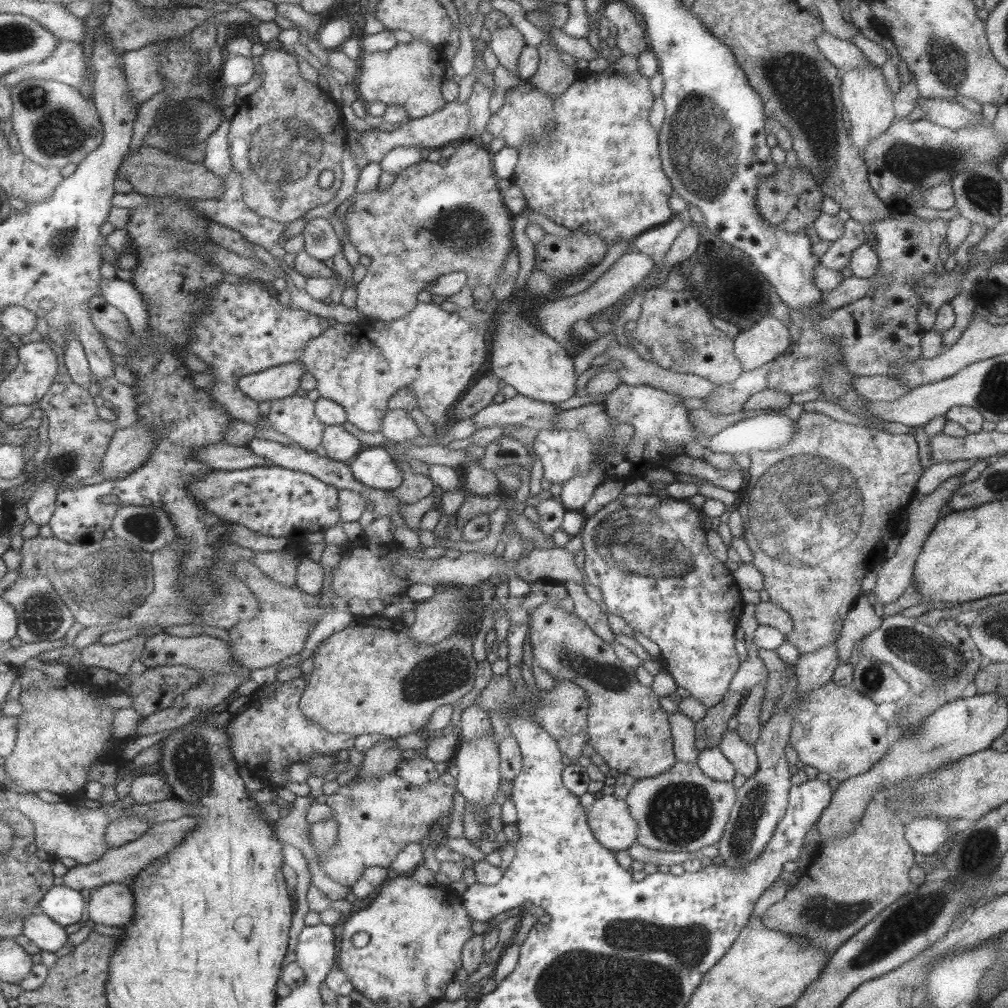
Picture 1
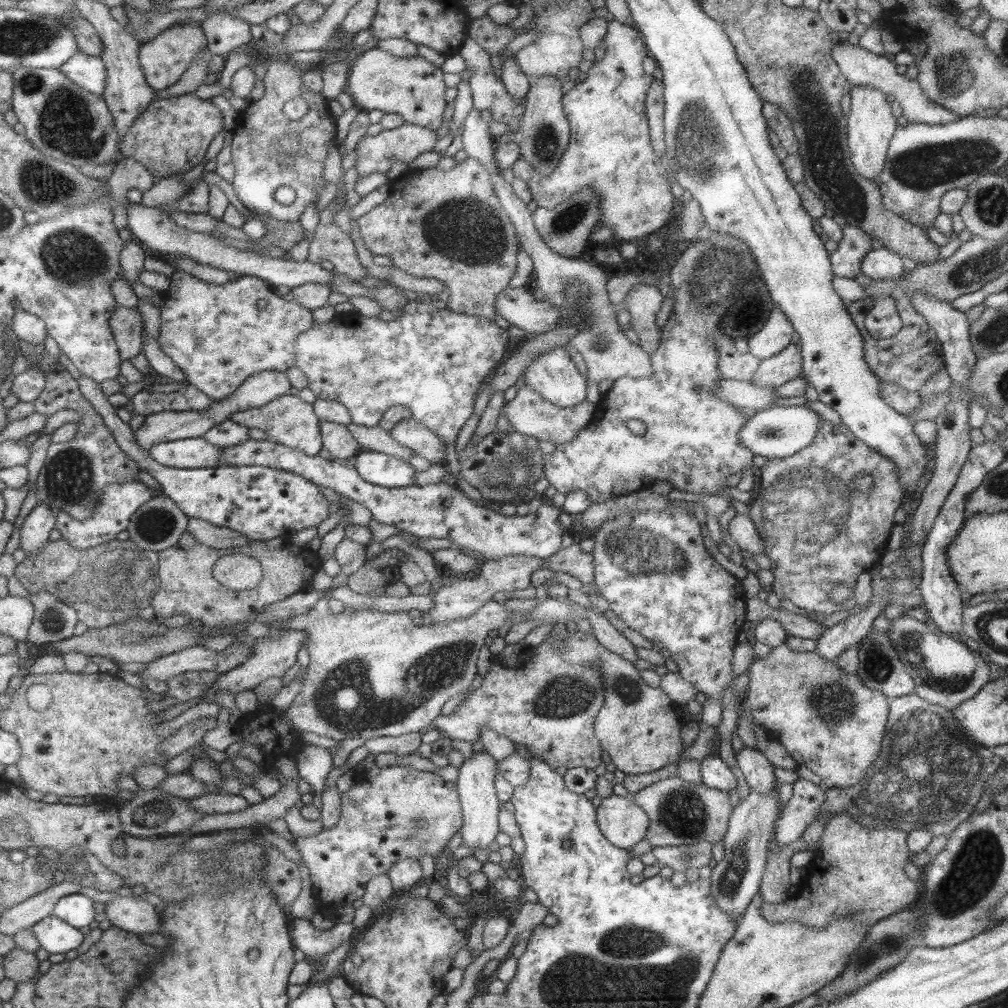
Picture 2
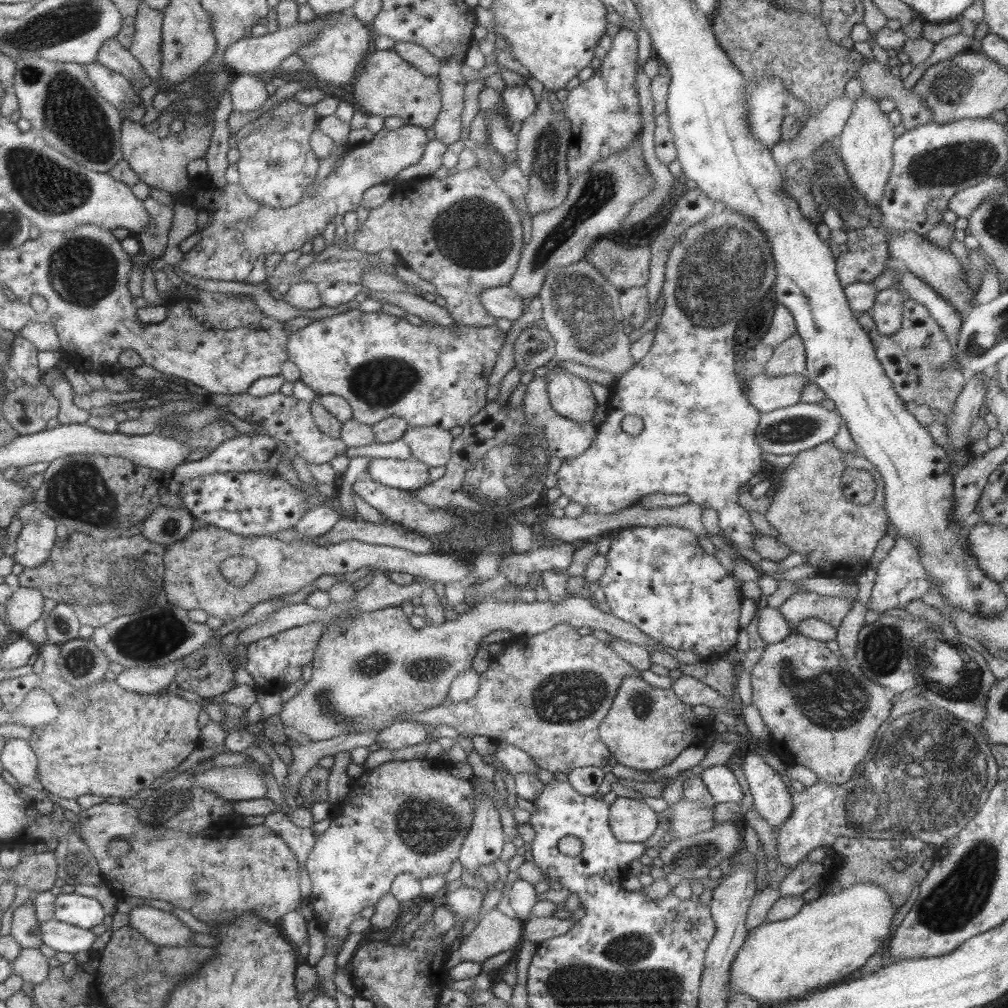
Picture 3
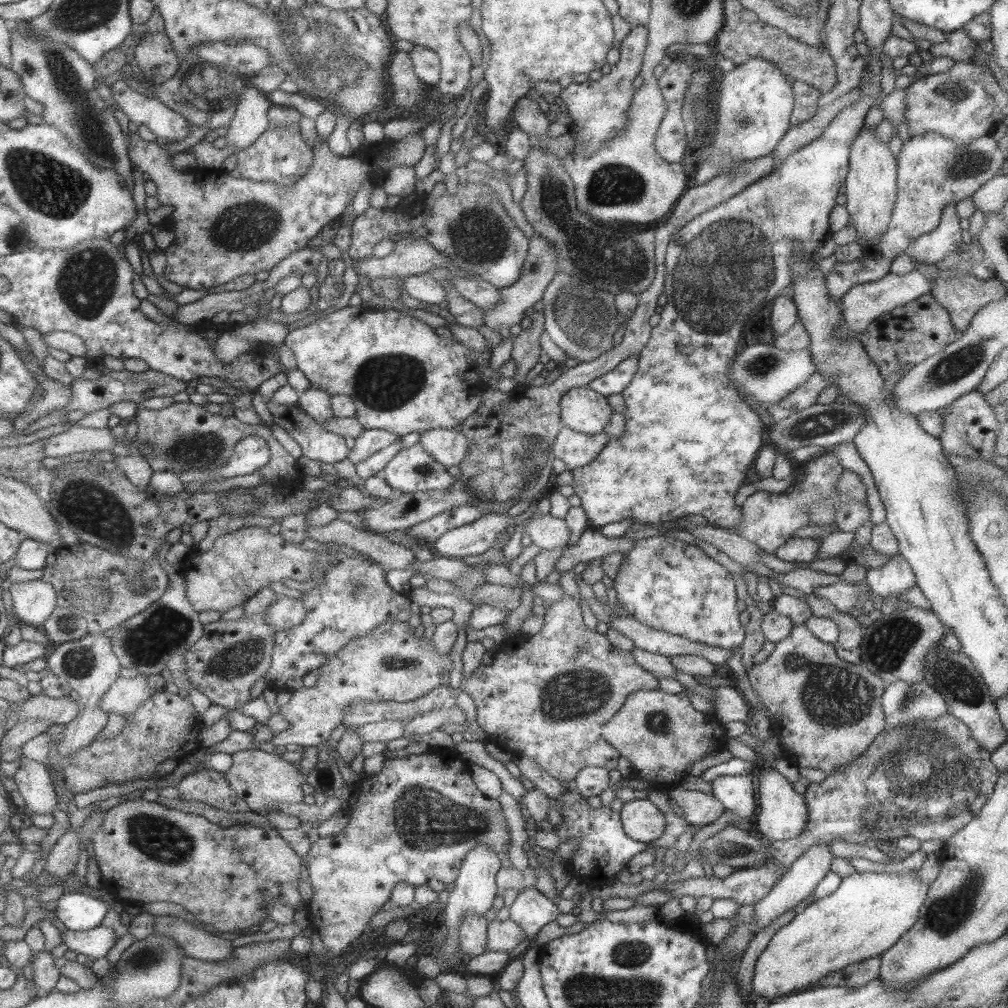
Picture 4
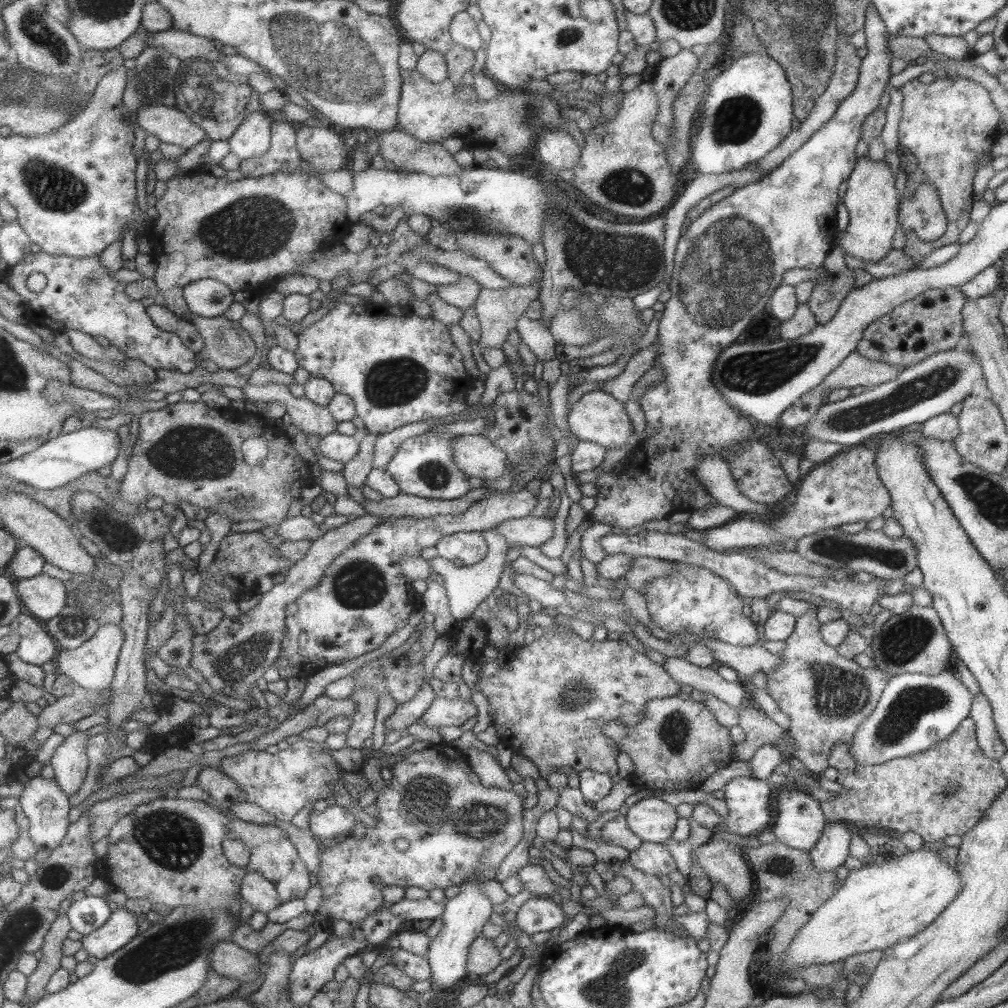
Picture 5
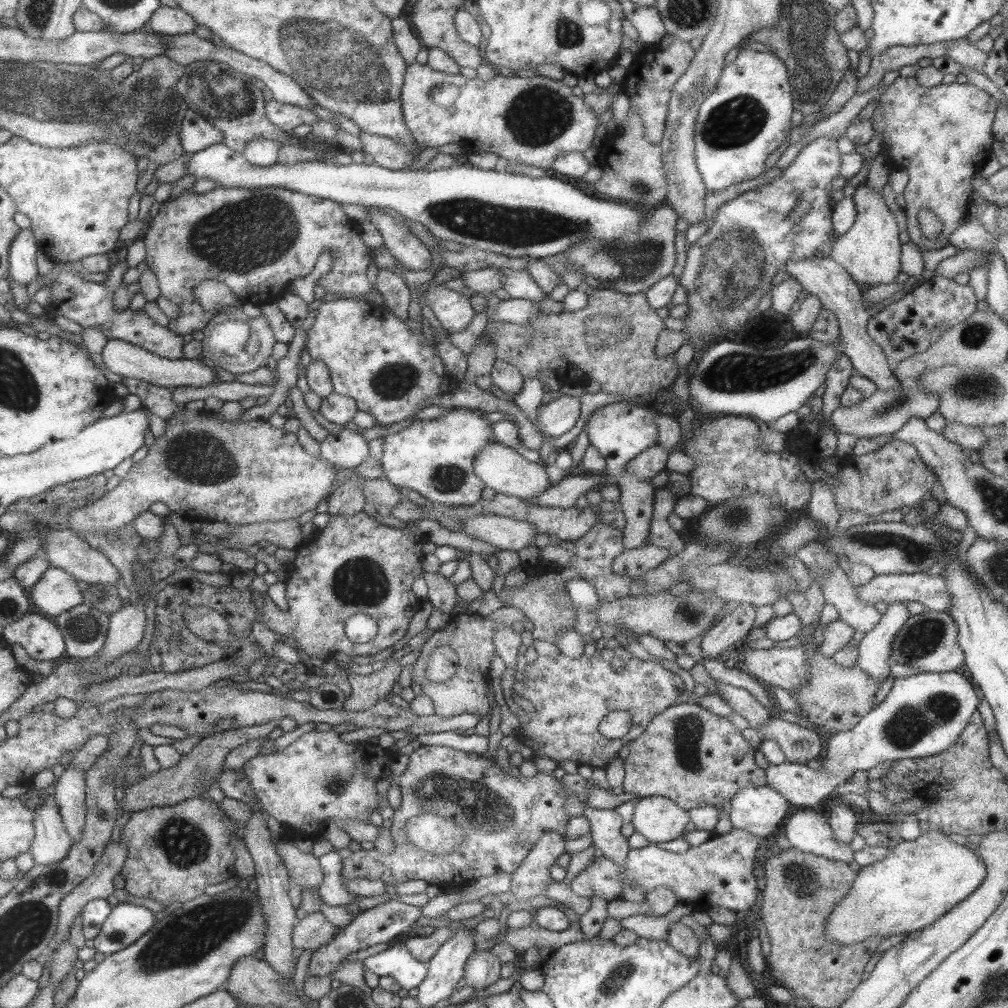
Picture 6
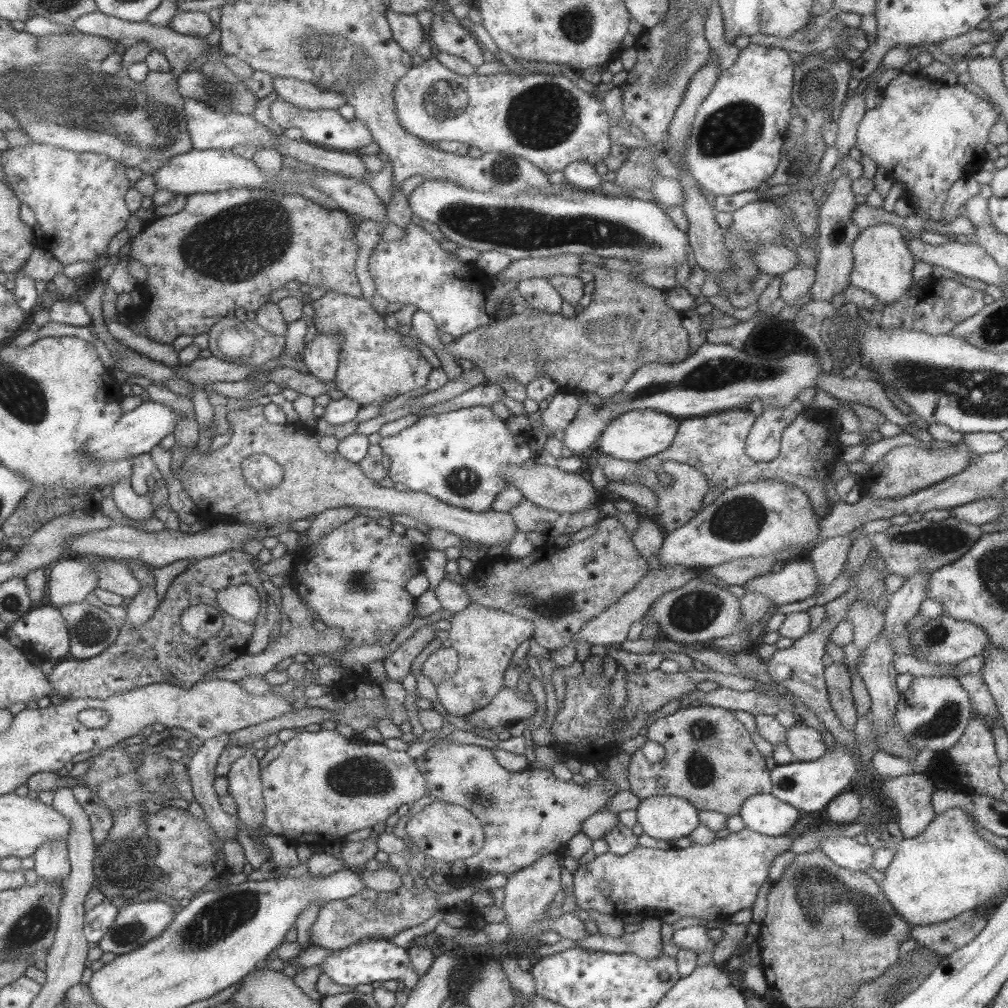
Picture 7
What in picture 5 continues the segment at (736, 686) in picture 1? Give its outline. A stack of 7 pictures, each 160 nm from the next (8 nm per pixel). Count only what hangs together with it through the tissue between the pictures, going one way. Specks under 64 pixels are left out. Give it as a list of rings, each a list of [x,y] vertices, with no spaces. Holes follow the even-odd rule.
[[[812,605],[812,608],[805,614],[796,617],[794,629],[787,640],[784,640],[786,647],[779,653],[780,663],[771,672],[771,675],[767,672],[764,690],[776,702],[780,712],[789,718],[787,731],[795,748],[792,756],[801,761],[808,771],[822,775],[825,768],[830,768],[827,759],[829,759],[831,748],[834,748],[836,742],[850,744],[857,727],[876,707],[890,676],[875,667],[859,667],[853,659],[839,656],[835,648],[823,642],[819,632],[820,623],[815,619],[817,607]]]

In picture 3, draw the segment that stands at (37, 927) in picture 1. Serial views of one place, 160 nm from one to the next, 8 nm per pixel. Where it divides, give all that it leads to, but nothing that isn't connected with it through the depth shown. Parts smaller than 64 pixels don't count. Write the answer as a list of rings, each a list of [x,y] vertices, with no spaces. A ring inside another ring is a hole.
[[[55,918],[41,921],[38,924],[40,939],[45,946],[55,952],[90,952],[90,946],[97,936],[90,930],[79,928],[64,922],[59,922]]]

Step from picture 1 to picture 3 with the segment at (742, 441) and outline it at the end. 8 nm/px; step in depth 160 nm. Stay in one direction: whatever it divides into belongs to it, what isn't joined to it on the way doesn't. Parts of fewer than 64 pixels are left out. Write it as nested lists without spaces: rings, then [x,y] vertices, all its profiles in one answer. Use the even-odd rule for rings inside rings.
[[[796,402],[786,408],[761,413],[754,439],[763,454],[794,455],[829,440],[841,425],[845,422],[835,410],[826,410],[821,403]]]

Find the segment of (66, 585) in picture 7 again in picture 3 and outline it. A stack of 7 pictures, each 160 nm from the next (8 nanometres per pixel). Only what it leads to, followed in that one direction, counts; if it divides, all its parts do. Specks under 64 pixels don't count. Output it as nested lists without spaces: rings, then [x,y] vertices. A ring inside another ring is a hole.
[[[17,587],[6,600],[5,614],[14,635],[23,635],[27,626],[43,614],[41,590]]]

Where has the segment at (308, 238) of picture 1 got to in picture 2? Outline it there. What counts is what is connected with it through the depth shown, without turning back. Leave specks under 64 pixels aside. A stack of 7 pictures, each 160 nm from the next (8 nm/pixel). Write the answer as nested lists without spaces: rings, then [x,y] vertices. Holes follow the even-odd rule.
[[[333,223],[316,224],[312,230],[311,242],[308,241],[306,260],[312,263],[329,260],[335,273],[345,274],[354,281],[367,276],[357,259],[349,234],[341,232]]]

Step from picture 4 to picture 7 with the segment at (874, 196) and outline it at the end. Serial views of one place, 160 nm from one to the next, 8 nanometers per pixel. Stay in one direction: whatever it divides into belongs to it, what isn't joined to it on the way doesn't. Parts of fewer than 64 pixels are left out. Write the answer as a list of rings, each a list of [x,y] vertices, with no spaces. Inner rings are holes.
[[[879,223],[861,229],[851,245],[853,262],[849,278],[850,286],[873,296],[876,302],[893,304],[905,297],[913,285],[912,266],[916,261],[903,241],[900,228],[889,223]]]

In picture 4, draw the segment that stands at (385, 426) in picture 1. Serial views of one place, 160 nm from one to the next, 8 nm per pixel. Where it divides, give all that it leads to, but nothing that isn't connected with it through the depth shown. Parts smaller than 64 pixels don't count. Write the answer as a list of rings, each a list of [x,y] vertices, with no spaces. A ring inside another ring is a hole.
[[[453,429],[422,431],[417,439],[422,449],[443,466],[459,464],[466,455],[465,435]]]

